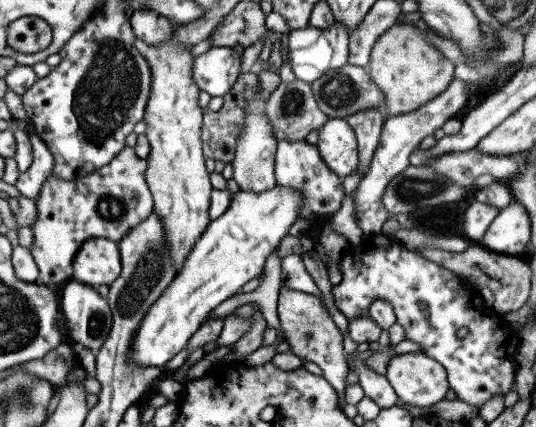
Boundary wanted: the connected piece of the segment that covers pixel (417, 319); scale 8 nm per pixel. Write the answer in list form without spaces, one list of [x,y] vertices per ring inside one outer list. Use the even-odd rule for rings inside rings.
[[[386,247],[386,253],[378,249],[370,249],[366,259],[354,261],[354,273],[344,275],[344,265],[342,265],[341,280],[338,284],[331,285],[330,293],[336,309],[347,320],[366,317],[370,304],[377,299],[389,301],[395,315],[395,322],[402,326],[405,339],[418,343],[420,345],[418,352],[431,357],[446,370],[447,384],[449,389],[454,391],[455,399],[473,405],[479,411],[481,405],[491,397],[496,397],[499,393],[504,396],[511,390],[516,371],[514,350],[519,341],[517,329],[513,328],[492,307],[484,305],[479,289],[472,283],[453,271],[448,271],[424,259],[416,251],[412,252],[404,247],[402,249]],[[462,327],[466,327],[467,333],[464,337],[458,338],[456,331]]]

